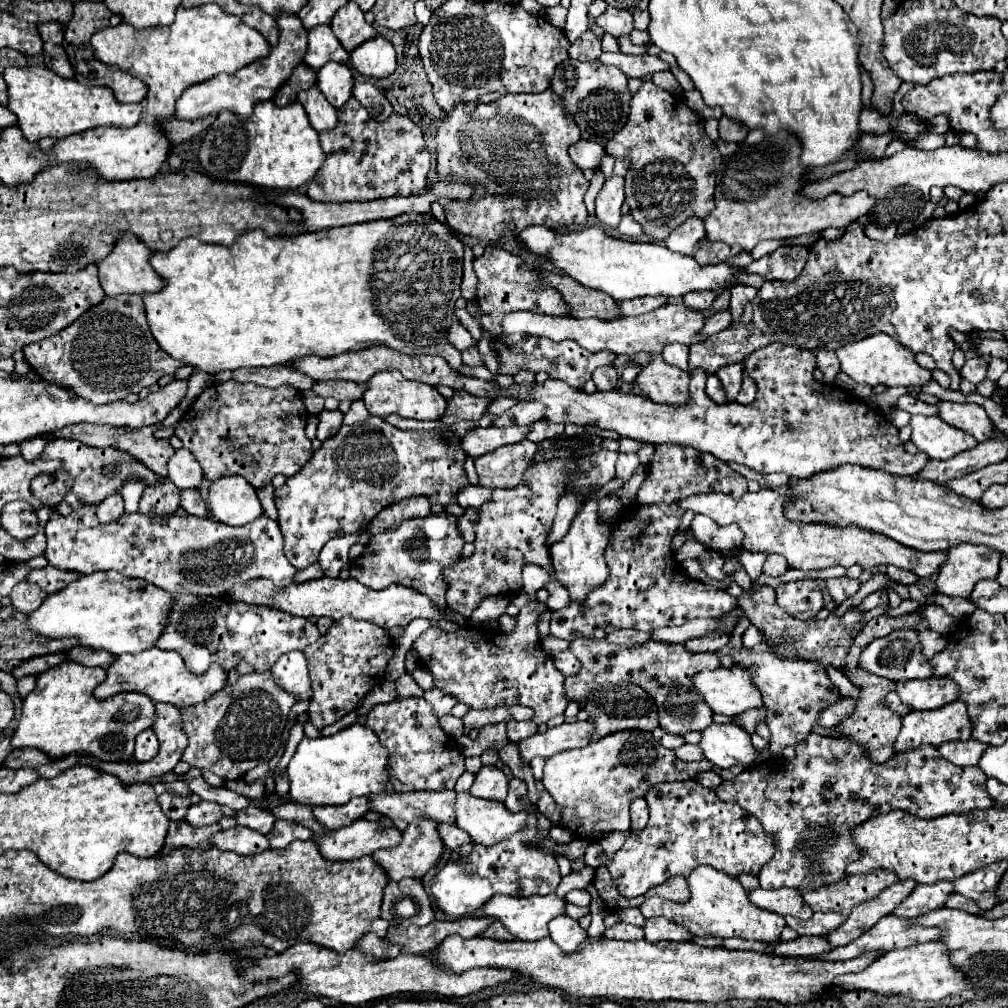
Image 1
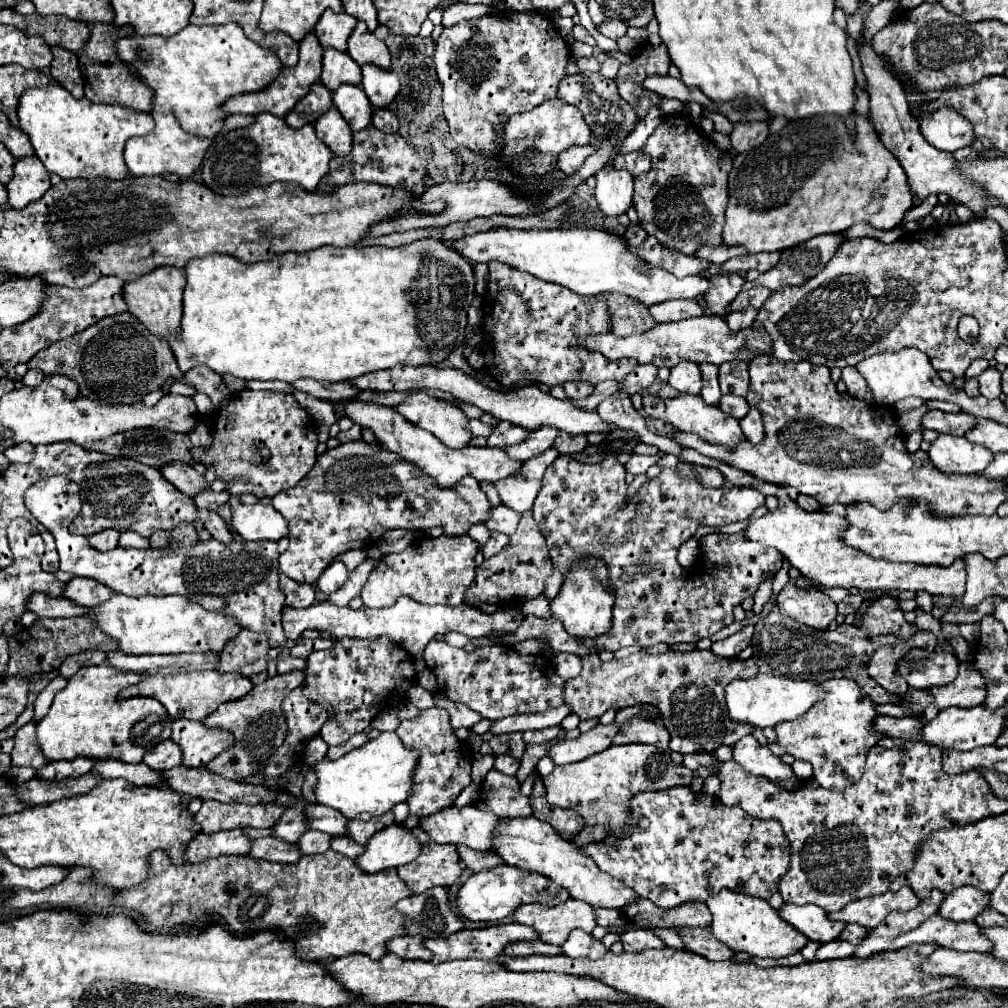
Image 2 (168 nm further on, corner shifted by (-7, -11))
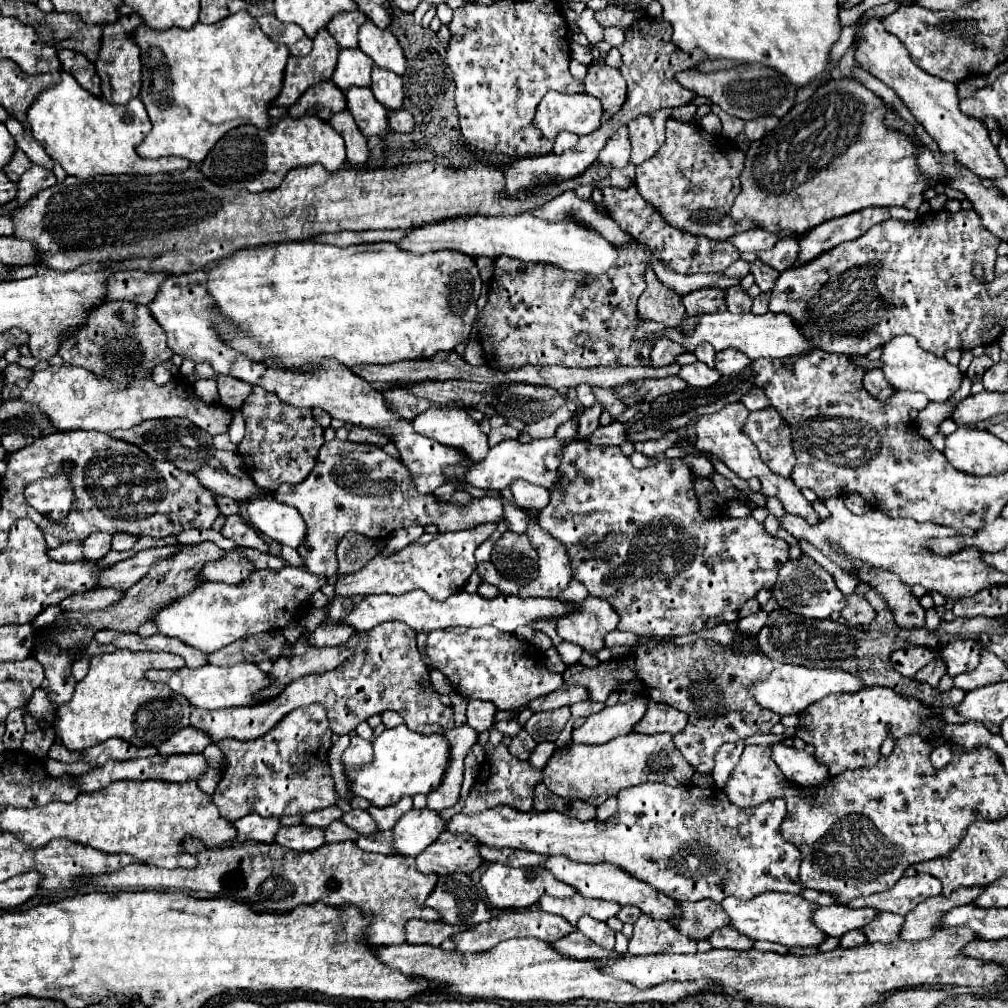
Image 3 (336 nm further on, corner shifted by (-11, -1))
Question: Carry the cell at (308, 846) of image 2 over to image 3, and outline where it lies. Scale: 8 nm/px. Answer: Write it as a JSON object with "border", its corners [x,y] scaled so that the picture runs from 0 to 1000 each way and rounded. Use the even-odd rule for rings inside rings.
{"border":[[[330,814],[324,822],[322,822],[322,832],[324,834],[352,834],[356,830],[356,826],[352,822],[346,822],[340,814]]]}

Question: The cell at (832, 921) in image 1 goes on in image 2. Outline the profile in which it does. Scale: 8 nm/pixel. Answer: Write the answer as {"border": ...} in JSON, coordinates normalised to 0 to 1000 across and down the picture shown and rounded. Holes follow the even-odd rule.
{"border":[[[840,918],[840,920],[834,924],[832,932],[850,938],[858,928],[860,928],[860,922],[858,922],[858,920],[852,920],[852,918]]]}

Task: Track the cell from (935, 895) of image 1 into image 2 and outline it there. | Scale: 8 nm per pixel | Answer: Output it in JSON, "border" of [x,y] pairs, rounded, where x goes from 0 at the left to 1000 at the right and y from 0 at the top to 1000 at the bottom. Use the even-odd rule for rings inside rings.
{"border":[[[949,880],[934,894],[932,908],[943,914],[963,914],[967,912],[967,908],[979,902],[979,896],[981,886],[975,886],[967,880]]]}

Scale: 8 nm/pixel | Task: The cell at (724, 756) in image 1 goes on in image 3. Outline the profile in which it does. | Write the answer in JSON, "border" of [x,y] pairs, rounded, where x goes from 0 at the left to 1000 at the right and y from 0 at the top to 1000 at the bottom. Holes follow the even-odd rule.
{"border":[[[775,737],[767,739],[765,745],[777,769],[787,773],[795,781],[811,781],[824,771],[822,763],[818,763],[818,759],[809,755],[809,751],[799,745],[791,745],[789,741],[779,741]]]}

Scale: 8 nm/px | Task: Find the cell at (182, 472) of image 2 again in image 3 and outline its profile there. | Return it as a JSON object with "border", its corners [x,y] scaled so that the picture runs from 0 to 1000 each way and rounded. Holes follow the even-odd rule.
{"border":[[[201,463],[195,469],[191,469],[205,485],[209,485],[213,491],[223,491],[233,497],[247,497],[251,493],[259,491],[271,491],[259,483],[253,481],[253,477],[247,471],[231,473],[223,465],[211,465],[211,463]]]}

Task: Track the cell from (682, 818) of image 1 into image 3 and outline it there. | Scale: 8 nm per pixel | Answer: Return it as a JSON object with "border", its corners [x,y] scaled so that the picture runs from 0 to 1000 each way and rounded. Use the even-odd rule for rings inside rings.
{"border":[[[636,777],[636,779],[630,779],[630,781],[624,781],[624,783],[618,783],[614,789],[614,801],[612,805],[602,813],[602,814],[572,814],[568,811],[563,811],[559,807],[553,807],[553,805],[545,805],[545,807],[531,807],[531,805],[525,805],[525,807],[517,807],[517,805],[511,805],[503,799],[495,799],[495,801],[489,801],[489,803],[483,803],[479,807],[473,807],[473,809],[459,809],[459,807],[453,807],[447,811],[445,814],[445,824],[447,826],[465,826],[469,830],[473,830],[477,836],[481,836],[483,840],[509,840],[509,842],[519,842],[519,844],[529,844],[529,846],[539,846],[539,848],[545,848],[545,846],[553,846],[553,848],[559,848],[559,850],[564,850],[566,854],[572,854],[572,856],[582,856],[582,858],[592,858],[592,856],[608,856],[612,858],[614,862],[620,862],[622,866],[628,866],[628,870],[632,870],[634,874],[640,874],[642,878],[650,880],[652,884],[660,886],[662,890],[670,892],[670,894],[695,894],[695,892],[705,892],[709,896],[715,896],[719,890],[727,888],[731,892],[747,892],[755,886],[761,886],[761,884],[779,884],[779,886],[797,886],[799,880],[793,876],[793,858],[795,858],[795,844],[779,834],[779,830],[775,828],[775,816],[779,813],[779,795],[777,793],[765,793],[757,799],[751,799],[751,801],[745,801],[745,803],[737,803],[737,801],[731,801],[727,799],[719,787],[711,781],[689,781],[689,779],[674,779],[674,781],[666,781],[666,779],[660,779],[660,777]]]}

